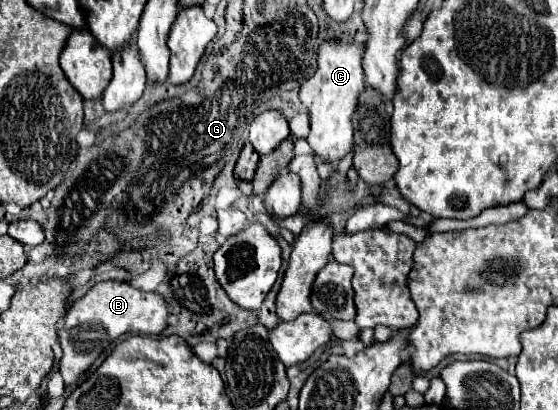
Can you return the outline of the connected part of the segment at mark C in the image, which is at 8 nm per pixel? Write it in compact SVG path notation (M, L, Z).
M327 40L319 46L319 60L315 74L301 86L299 98L307 106L311 116L311 132L307 142L325 162L341 160L353 146L353 114L359 104L359 94L365 90L363 62L365 44Z

